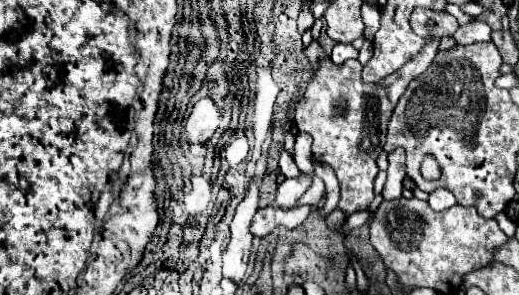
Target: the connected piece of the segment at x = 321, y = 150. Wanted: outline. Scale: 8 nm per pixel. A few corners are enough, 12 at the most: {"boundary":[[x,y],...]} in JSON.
{"boundary":[[432,39],[364,83],[356,59],[318,61],[296,105],[340,211],[368,209],[390,115],[428,69]]}

